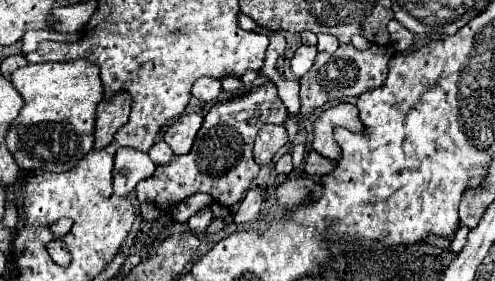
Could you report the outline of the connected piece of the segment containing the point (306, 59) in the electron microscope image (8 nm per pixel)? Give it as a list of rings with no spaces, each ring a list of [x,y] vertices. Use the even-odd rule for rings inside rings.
[[[300,45],[298,49],[296,49],[296,55],[294,55],[294,59],[292,59],[292,63],[290,63],[290,69],[292,69],[292,73],[300,79],[304,73],[308,73],[310,71],[310,67],[314,65],[314,59],[316,59],[316,47],[312,47],[312,45]]]

